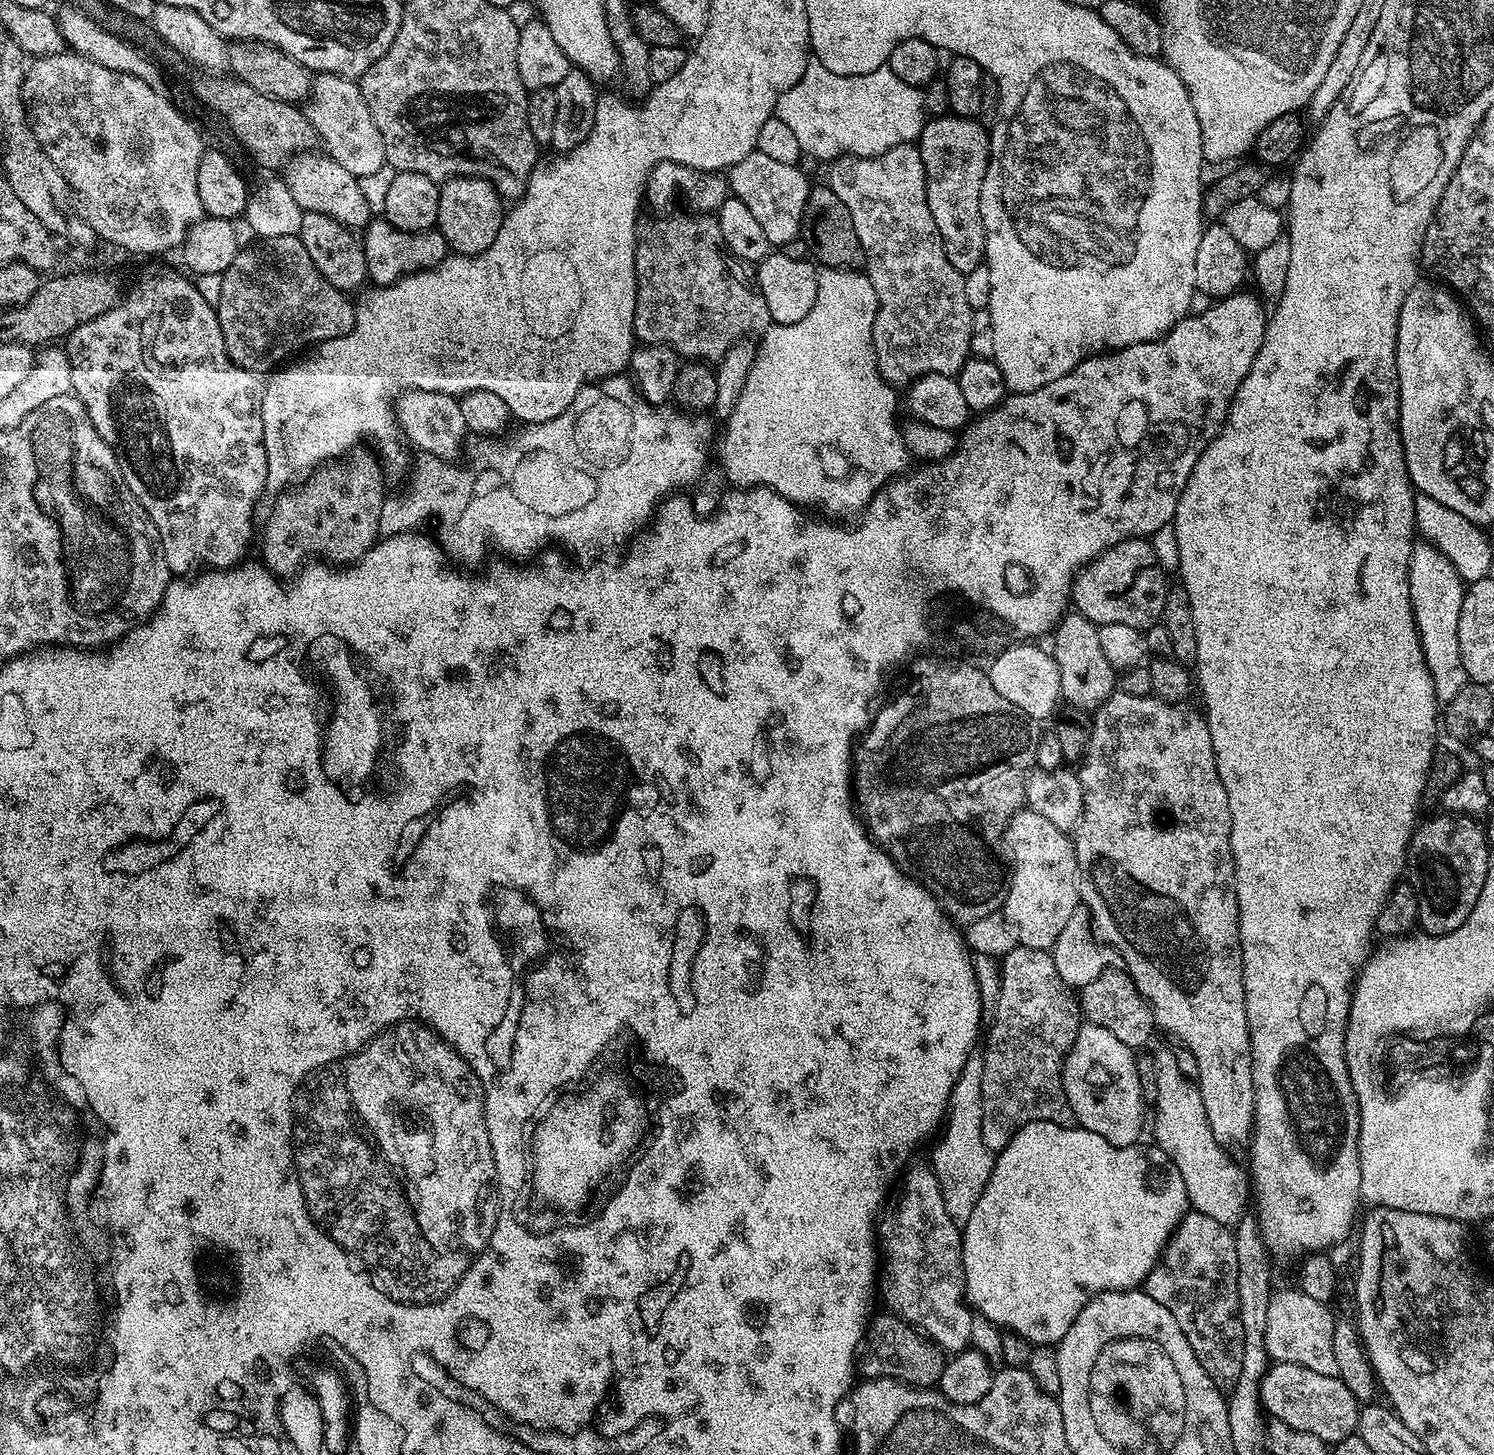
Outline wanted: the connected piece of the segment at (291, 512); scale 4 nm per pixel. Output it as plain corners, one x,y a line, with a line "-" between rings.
364,450
353,451
343,462
332,462
317,468
299,487
285,491
277,499
281,500
273,506
264,526
262,563
268,571
281,578
292,578
313,558
319,558
333,566
347,566
355,564
372,549
381,535
380,519
386,495
384,496
384,480
380,477
381,461
371,451
360,451

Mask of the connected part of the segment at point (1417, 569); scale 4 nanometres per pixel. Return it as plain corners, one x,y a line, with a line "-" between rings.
1427,542
1413,543
1408,581
1412,613
1416,616
1416,633
1420,636
1424,661
1434,682
1436,703
1443,706
1451,702
1454,694
1458,694
1464,684
1469,683
1458,644
1458,618
1466,584
1460,579
1452,563
1434,545

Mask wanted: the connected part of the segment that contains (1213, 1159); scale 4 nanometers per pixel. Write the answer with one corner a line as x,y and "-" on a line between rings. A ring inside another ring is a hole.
1168,1052
1159,1053
1156,1069
1158,1102
1154,1106
1156,1121
1152,1124
1156,1131
1155,1143
1172,1159
1174,1166
1178,1166
1178,1174
1182,1174
1182,1182
1186,1182
1189,1205
1206,1214
1206,1218
1214,1218
1214,1222
1222,1222
1227,1228
1235,1229
1250,1208
1249,1177
1232,1161
1233,1153
1214,1138
1200,1089
1178,1070
1176,1056

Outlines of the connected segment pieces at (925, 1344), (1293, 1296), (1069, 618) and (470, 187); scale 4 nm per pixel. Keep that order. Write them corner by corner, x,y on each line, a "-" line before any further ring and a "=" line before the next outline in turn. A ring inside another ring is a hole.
891,1314
883,1315
873,1315
867,1325
862,1347
858,1352
859,1375
864,1378
891,1376
892,1379
911,1384
914,1388
936,1386
945,1366
945,1353
912,1325
904,1323
900,1317
=
1298,1288
1293,1290
1277,1291
1267,1308
1267,1328
1264,1344
1267,1346
1269,1357
1277,1363
1294,1364
1306,1366
1307,1369
1315,1370
1318,1374
1330,1374
1336,1376
1338,1366
1335,1364
1333,1350
1333,1326
1335,1315
1332,1316
1330,1308
1318,1302
1317,1299
1310,1298
=
1072,610
1060,619
1051,633
1050,641
1053,647
1050,653
1058,664
1058,671
1061,675
1061,694
1065,701
1072,703
1071,707
1076,710
1095,710
1103,706
1112,697
1113,692
1118,688
1118,672
1106,662
1106,654
1102,654
1102,641
1098,639
1098,625
1090,618
1086,618
1081,612
=
454,176
440,184
440,201
436,228
446,238
449,249
458,256
482,254
498,238
498,230
506,215
496,187
481,176

